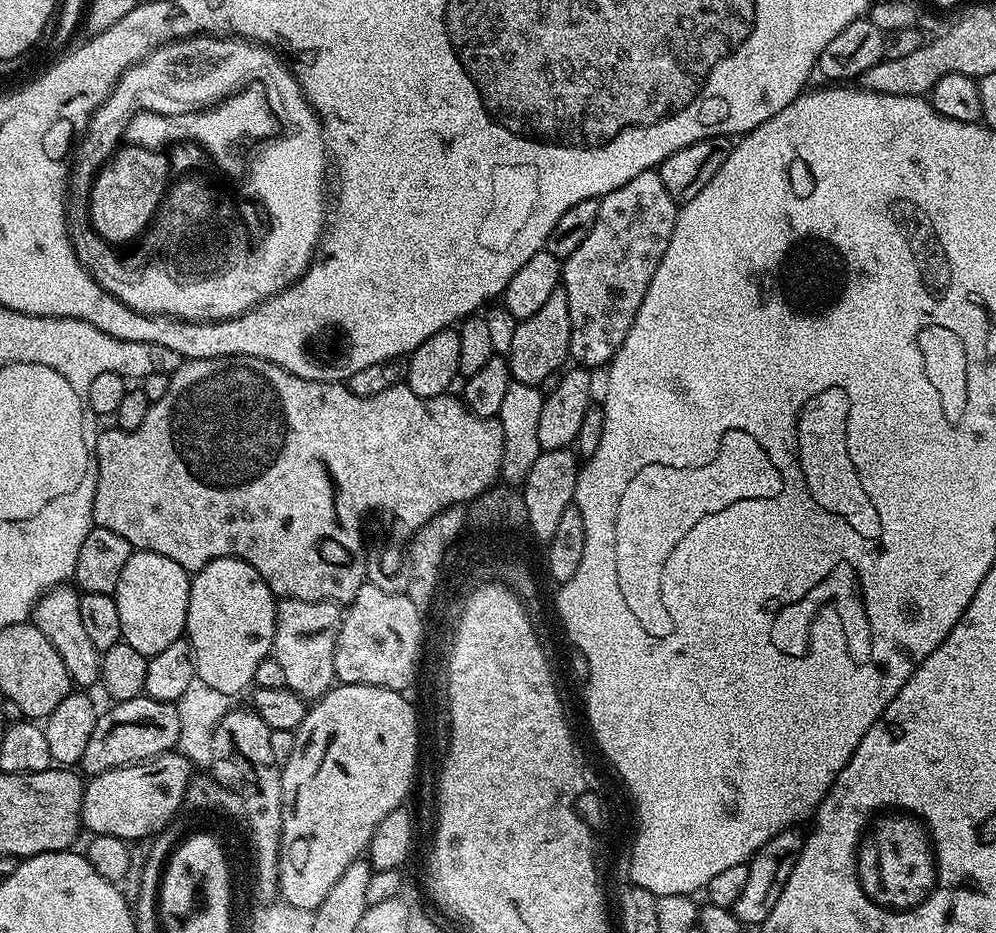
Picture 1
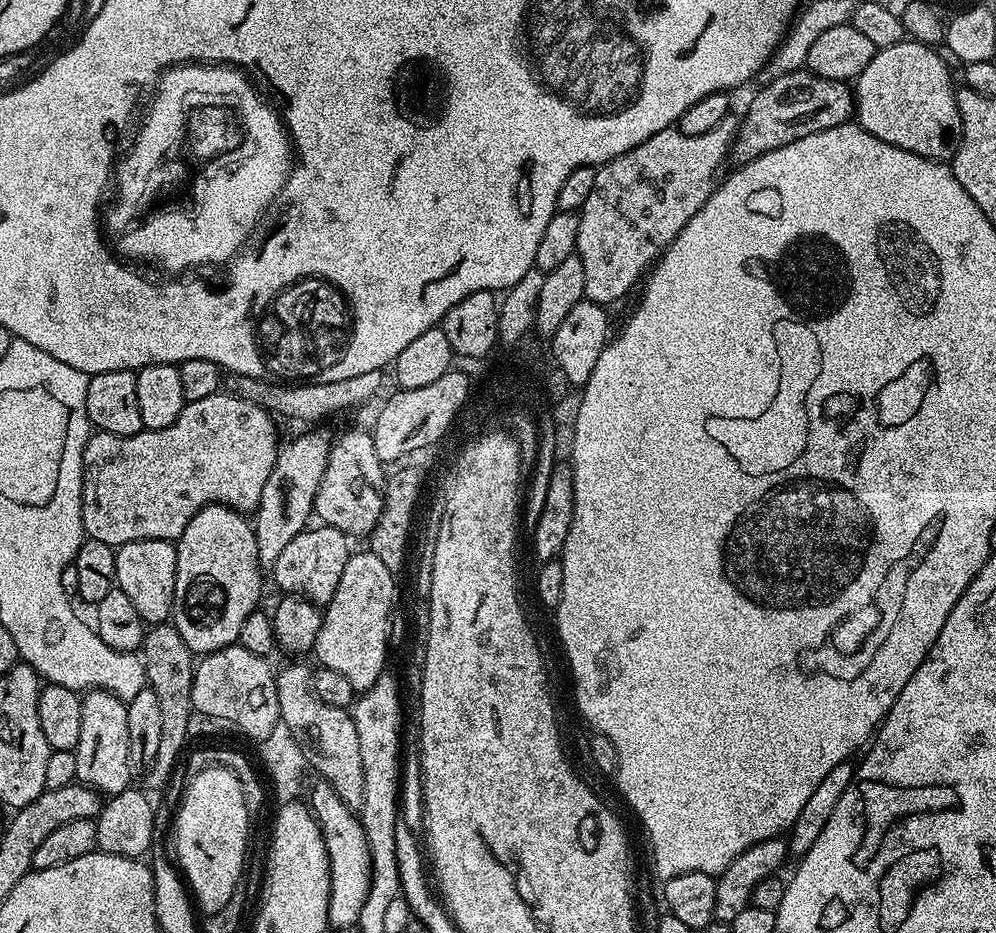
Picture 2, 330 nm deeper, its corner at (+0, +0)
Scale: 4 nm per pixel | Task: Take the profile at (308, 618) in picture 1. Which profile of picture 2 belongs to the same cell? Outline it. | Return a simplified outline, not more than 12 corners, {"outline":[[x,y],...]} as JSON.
{"outline":[[309,526],[270,569],[281,593],[326,606],[350,537]]}

